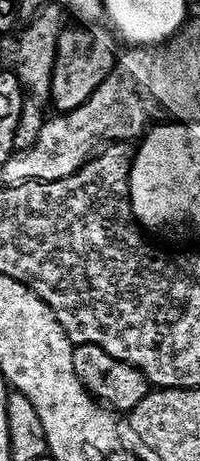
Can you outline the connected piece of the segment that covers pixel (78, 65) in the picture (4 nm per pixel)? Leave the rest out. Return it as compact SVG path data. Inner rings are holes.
M76 27L80 29L61 28L60 38L56 44L56 62L52 72L52 101L53 110L68 113L74 107L86 103L90 95L110 75L112 66L116 63L117 54L112 53L112 41L114 37L111 32L96 29L100 27Z

